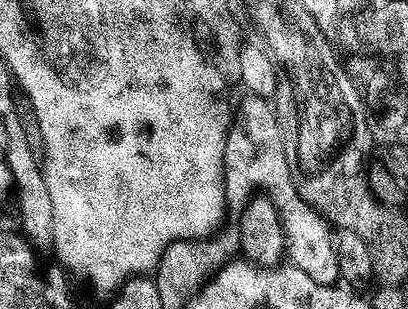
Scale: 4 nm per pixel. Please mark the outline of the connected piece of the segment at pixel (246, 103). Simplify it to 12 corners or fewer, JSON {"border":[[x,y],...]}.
{"border":[[244,95],[224,148],[225,202],[262,191],[287,260],[341,280],[333,230],[294,187],[267,97]]}

